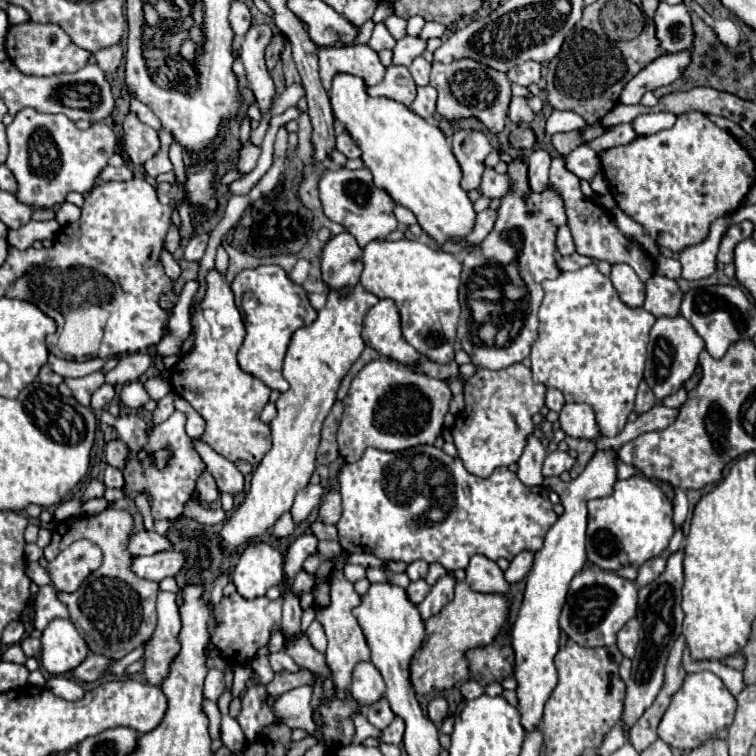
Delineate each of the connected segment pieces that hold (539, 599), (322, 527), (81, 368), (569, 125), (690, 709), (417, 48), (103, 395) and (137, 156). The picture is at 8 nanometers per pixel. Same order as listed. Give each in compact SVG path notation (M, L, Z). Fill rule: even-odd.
M596 450L584 472L570 482L562 482L560 478L546 478L544 486L554 490L560 496L560 502L564 506L564 514L556 520L556 524L548 530L544 538L544 546L536 552L534 566L526 578L526 590L522 598L522 606L518 612L518 618L512 626L512 648L516 652L514 662L514 678L518 680L518 708L522 714L522 726L524 730L534 730L542 720L542 710L546 700L550 698L552 690L556 688L558 674L554 666L554 656L558 652L560 644L560 610L566 602L570 580L582 570L586 562L586 520L588 510L586 502L592 498L602 498L612 494L614 484L618 480L616 476L616 462L618 454L616 450Z
M314 522L312 524L312 532L318 540L338 540L338 530L336 526L328 526L322 522Z
M50 354L48 366L64 378L82 378L86 374L102 370L104 360L102 358L90 358L90 360L84 360L84 362L76 362L76 360L66 360L66 358L56 358L54 354Z
M554 110L546 122L546 132L548 134L558 134L558 132L570 132L570 130L580 130L584 128L586 122L574 112L562 112Z
M712 672L688 674L682 688L672 696L672 702L662 716L658 726L658 736L672 748L680 748L684 752L694 750L706 744L712 738L726 738L728 726L732 724L736 714L736 698L724 686L724 682Z
M404 36L394 46L394 60L392 60L392 64L410 66L414 58L424 54L424 50L426 50L426 40L422 40L420 36Z
M102 384L94 394L92 394L92 408L102 410L110 400L114 398L114 386L112 384Z
M128 114L124 120L124 150L132 164L144 164L160 148L158 132L142 124L136 114Z

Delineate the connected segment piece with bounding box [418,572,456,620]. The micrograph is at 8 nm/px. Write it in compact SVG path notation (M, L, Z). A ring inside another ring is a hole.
M450 572L446 576L438 578L438 582L432 586L432 590L424 598L424 602L418 604L422 620L430 618L432 614L438 614L454 598L454 586L456 586L456 578Z

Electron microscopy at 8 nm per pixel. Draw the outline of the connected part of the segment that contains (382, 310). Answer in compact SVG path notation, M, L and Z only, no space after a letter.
M384 298L372 306L364 318L362 340L386 358L394 358L402 364L416 364L420 354L404 340L400 328L398 306Z

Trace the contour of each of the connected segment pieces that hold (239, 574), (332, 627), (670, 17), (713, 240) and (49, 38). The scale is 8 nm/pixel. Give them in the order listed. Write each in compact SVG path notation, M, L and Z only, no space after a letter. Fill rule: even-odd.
M262 540L250 542L244 548L232 572L232 582L236 584L238 594L242 594L248 600L264 596L264 592L270 586L280 584L280 580L282 554Z
M332 570L330 574L330 604L320 608L316 606L316 620L324 626L326 636L328 636L328 650L326 650L326 662L332 670L332 680L338 688L338 694L344 696L352 678L352 670L358 662L370 660L370 648L366 644L364 632L358 624L358 620L352 616L352 608L360 604L360 596L356 594L354 586L350 580L346 580L342 570Z
M660 2L654 22L658 38L668 52L680 52L692 46L692 20L684 4L670 6L666 2Z
M730 216L718 218L712 224L708 238L700 244L688 246L684 252L678 254L678 260L684 268L684 280L702 280L716 272L716 254L722 240L724 230L730 226Z
M32 20L10 26L8 36L6 36L6 52L12 60L12 64L22 74L34 74L34 76L76 72L76 70L84 68L88 64L88 58L92 56L90 50L76 46L72 42L72 38L58 24L38 24Z

